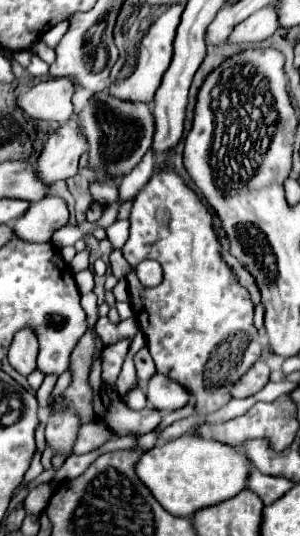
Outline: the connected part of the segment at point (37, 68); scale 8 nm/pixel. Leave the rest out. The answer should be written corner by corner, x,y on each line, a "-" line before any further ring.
34,56
26,72
28,72
30,76
38,76
38,78
42,78
42,76
46,76
46,74
48,74
48,64
46,64
46,62
42,62
40,58
36,58
36,56

